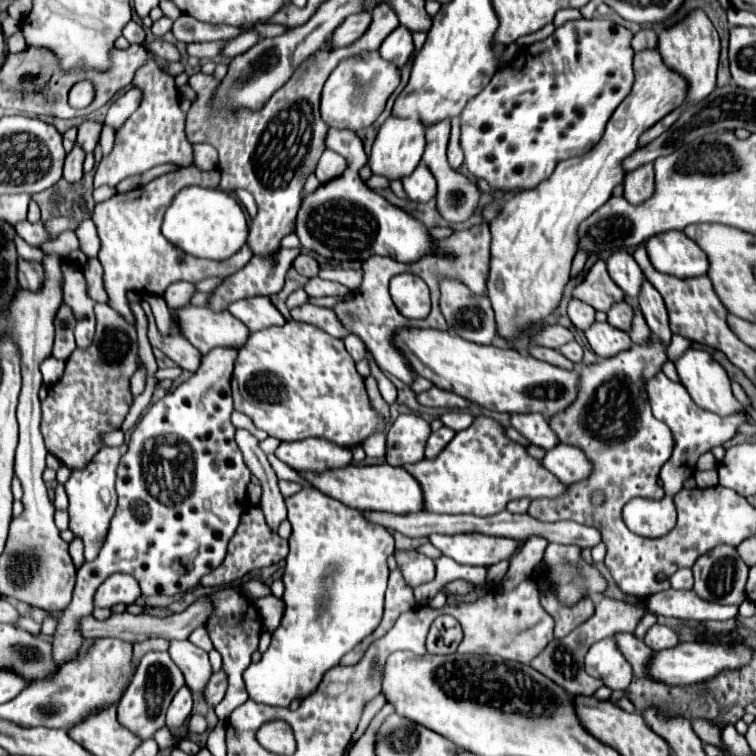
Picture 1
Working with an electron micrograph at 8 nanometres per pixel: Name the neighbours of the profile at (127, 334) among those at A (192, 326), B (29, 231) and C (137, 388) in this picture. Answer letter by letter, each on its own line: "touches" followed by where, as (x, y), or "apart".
A: apart
B: apart
C: touches (129, 383)

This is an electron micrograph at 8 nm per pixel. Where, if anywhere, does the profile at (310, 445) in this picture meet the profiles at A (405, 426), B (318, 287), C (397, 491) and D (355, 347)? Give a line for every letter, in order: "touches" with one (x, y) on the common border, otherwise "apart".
A: apart
B: apart
C: touches (324, 470)
D: apart

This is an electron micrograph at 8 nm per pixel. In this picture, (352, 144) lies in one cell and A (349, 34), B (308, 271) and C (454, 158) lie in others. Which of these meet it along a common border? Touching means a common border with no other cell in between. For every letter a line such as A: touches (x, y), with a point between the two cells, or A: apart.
A: apart
B: touches (311, 253)
C: apart

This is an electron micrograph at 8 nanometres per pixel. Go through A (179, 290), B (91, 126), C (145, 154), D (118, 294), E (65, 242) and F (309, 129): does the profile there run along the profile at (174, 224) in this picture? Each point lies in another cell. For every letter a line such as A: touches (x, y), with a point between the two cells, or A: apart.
A: apart
B: apart
C: apart
D: touches (181, 248)
E: apart
F: touches (225, 191)

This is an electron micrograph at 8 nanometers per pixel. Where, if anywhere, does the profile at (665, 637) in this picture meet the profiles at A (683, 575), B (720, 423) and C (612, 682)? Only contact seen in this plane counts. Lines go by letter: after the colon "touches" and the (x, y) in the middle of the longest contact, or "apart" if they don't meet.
A: apart
B: apart
C: apart

